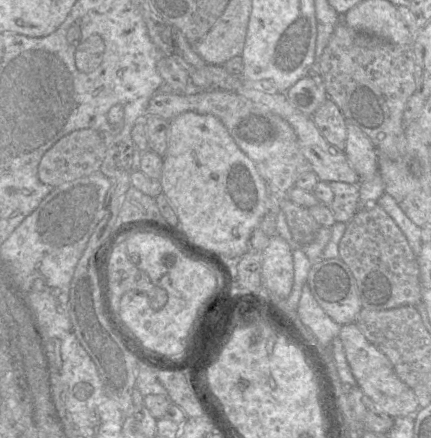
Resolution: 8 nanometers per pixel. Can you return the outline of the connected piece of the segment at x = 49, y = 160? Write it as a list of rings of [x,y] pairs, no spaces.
[[[80,129],[59,139],[45,152],[38,166],[42,183],[57,187],[63,183],[99,172],[106,153],[105,136],[90,129]]]

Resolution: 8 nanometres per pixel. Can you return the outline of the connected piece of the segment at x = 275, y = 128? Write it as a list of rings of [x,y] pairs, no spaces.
[[[207,89],[193,94],[154,94],[149,100],[146,114],[170,121],[188,111],[211,114],[223,123],[237,146],[253,161],[271,195],[286,197],[287,192],[295,186],[297,179],[312,170],[310,163],[301,152],[292,126],[264,106],[254,104],[241,95],[221,89]]]

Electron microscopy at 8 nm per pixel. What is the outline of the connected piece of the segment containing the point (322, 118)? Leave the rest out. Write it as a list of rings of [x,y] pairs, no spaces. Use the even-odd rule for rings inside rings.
[[[327,98],[313,113],[312,119],[325,140],[344,152],[347,138],[346,119],[338,106]]]

